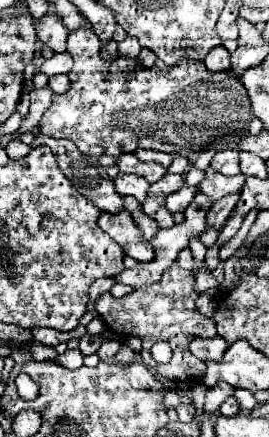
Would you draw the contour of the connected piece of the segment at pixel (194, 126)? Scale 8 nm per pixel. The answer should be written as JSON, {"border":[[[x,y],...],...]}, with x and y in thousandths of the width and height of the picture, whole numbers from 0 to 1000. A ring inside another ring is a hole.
{"border":[[[346,69],[316,73],[264,73],[249,87],[249,114],[279,137],[264,165],[253,169],[260,201],[234,215],[197,215],[190,243],[167,252],[145,297],[167,311],[197,316],[249,316],[279,325],[294,348],[323,357],[420,357],[442,362],[450,352],[502,348],[517,339],[569,339],[621,348],[636,357],[688,357],[717,362],[784,334],[822,311],[903,302],[933,279],[933,233],[926,215],[888,174],[859,160],[836,165],[777,165],[755,142],[665,137],[651,151],[621,151],[606,142],[576,142],[569,156],[539,156],[502,133],[442,128],[420,142],[390,142],[368,128],[375,92]]]}

